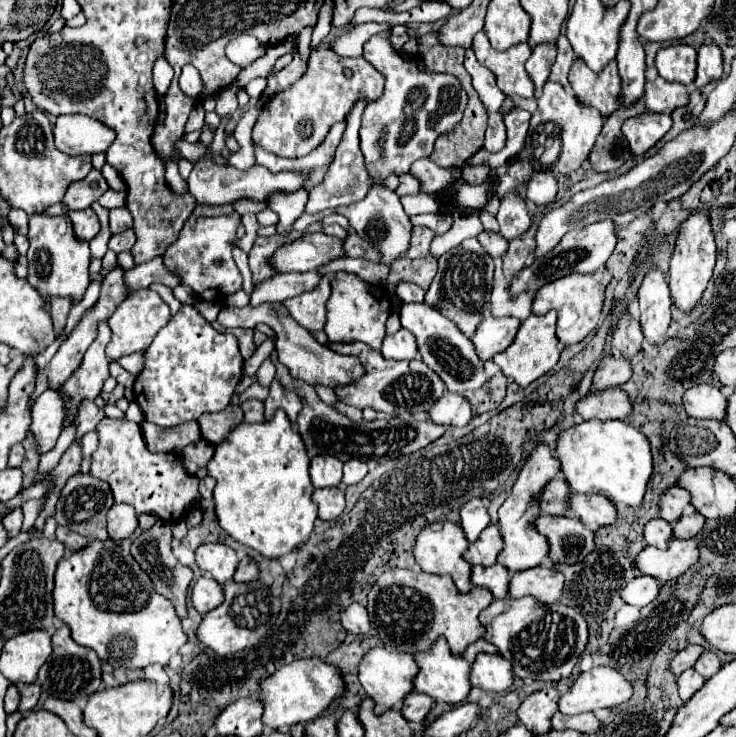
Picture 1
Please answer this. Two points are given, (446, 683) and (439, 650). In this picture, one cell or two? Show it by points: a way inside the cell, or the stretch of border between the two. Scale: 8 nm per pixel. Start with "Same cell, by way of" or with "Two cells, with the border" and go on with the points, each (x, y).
Same cell, by way of (436, 667)

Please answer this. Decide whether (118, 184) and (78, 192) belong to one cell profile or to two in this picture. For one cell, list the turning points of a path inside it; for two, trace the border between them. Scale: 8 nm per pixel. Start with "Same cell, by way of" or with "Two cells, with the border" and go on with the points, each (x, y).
Two cells, with the border (99, 170), (102, 173), (103, 177), (105, 177), (106, 181), (108, 182), (110, 189)

